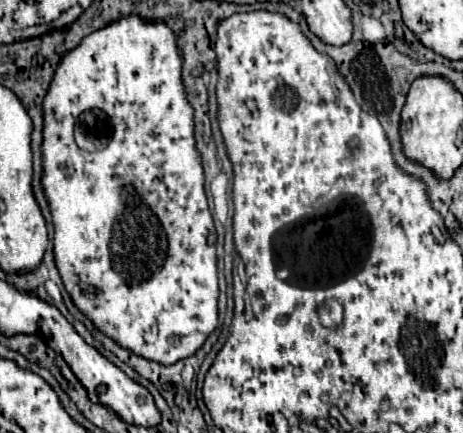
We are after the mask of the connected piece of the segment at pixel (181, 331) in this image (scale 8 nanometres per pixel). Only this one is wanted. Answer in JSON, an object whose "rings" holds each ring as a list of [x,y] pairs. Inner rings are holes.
{"rings":[[[123,17],[123,21],[115,21],[107,25],[107,29],[97,29],[83,37],[83,41],[59,61],[55,69],[55,77],[47,89],[47,97],[43,97],[43,141],[41,141],[41,155],[43,155],[43,193],[49,203],[49,211],[53,217],[55,227],[55,263],[59,269],[61,279],[65,279],[65,291],[69,293],[75,307],[93,321],[93,325],[107,337],[111,337],[117,345],[131,349],[133,353],[157,361],[161,365],[173,365],[181,359],[187,359],[201,349],[207,337],[217,327],[217,253],[215,253],[215,225],[207,205],[205,195],[205,173],[201,165],[201,153],[195,147],[195,123],[193,123],[193,107],[187,101],[185,85],[181,79],[183,69],[183,53],[177,35],[171,31],[169,25],[161,21],[143,21],[143,17]],[[87,109],[103,109],[115,127],[111,143],[95,153],[87,153],[77,147],[73,139],[73,125],[75,119]]]}

